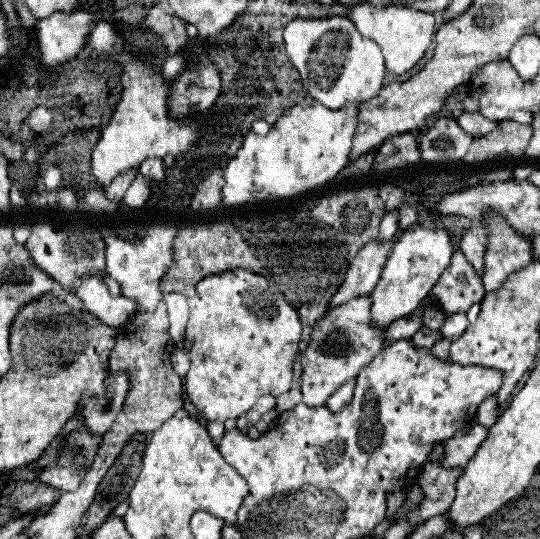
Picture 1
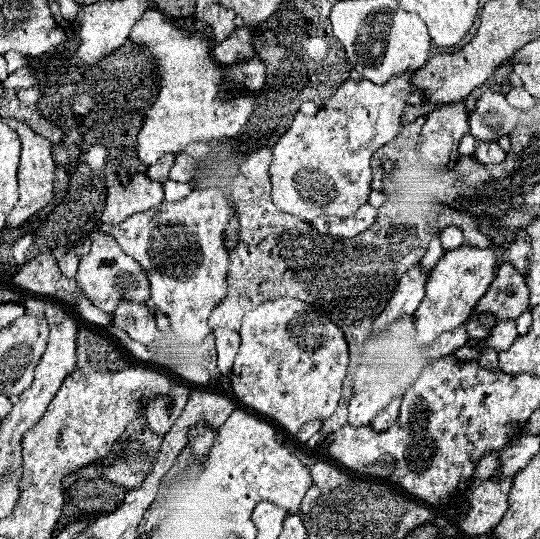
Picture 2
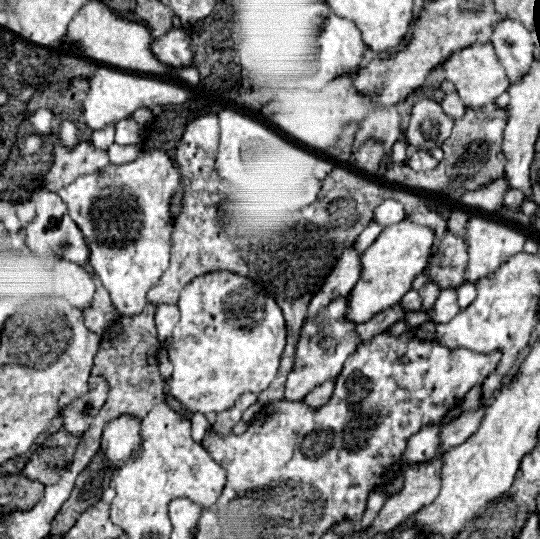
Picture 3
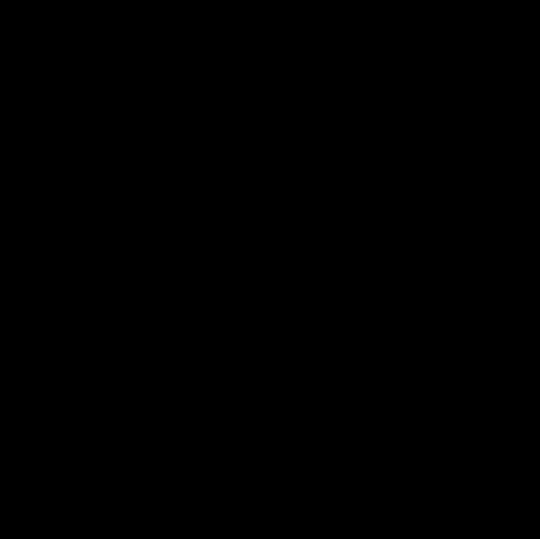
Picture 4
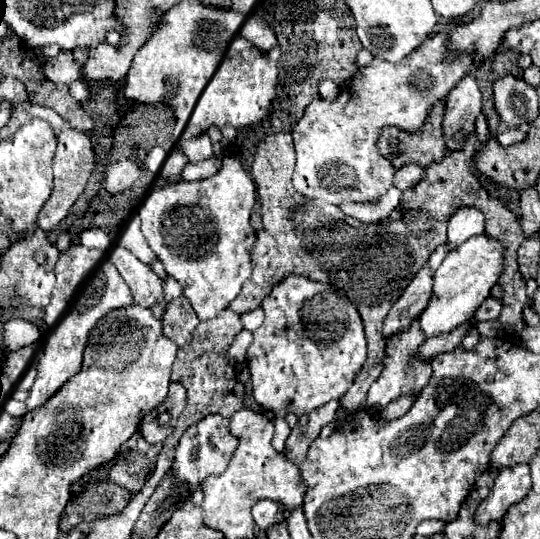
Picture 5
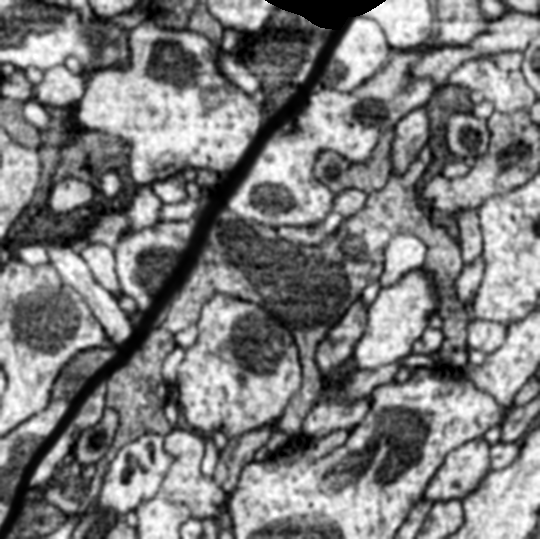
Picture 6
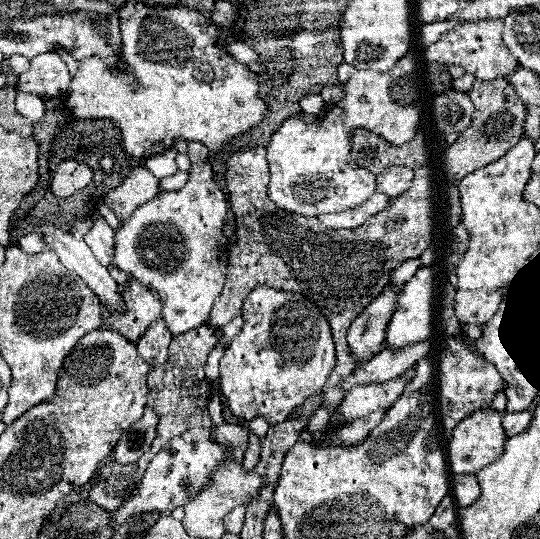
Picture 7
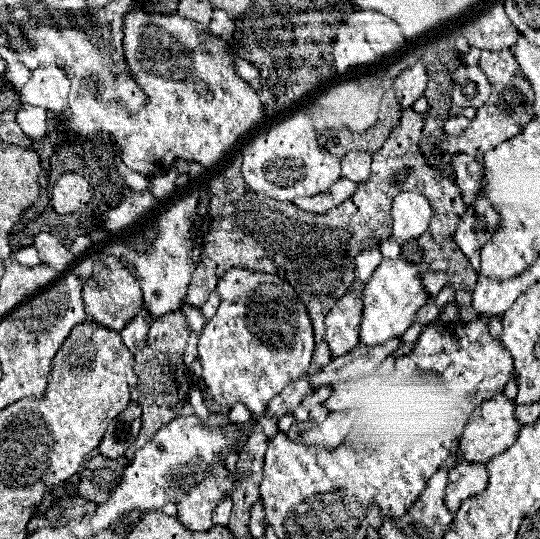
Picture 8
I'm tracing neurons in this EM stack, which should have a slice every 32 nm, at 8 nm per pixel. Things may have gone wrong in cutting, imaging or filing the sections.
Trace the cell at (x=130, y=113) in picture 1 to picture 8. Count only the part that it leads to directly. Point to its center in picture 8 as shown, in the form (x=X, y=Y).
(x=197, y=108)

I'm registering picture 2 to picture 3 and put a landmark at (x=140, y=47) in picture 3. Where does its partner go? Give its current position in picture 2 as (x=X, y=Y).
(x=203, y=49)

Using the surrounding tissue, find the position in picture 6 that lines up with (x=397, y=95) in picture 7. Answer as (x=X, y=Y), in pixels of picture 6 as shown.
(x=361, y=117)

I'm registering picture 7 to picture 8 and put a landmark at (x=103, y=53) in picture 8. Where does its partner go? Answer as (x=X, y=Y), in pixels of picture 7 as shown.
(x=103, y=42)

